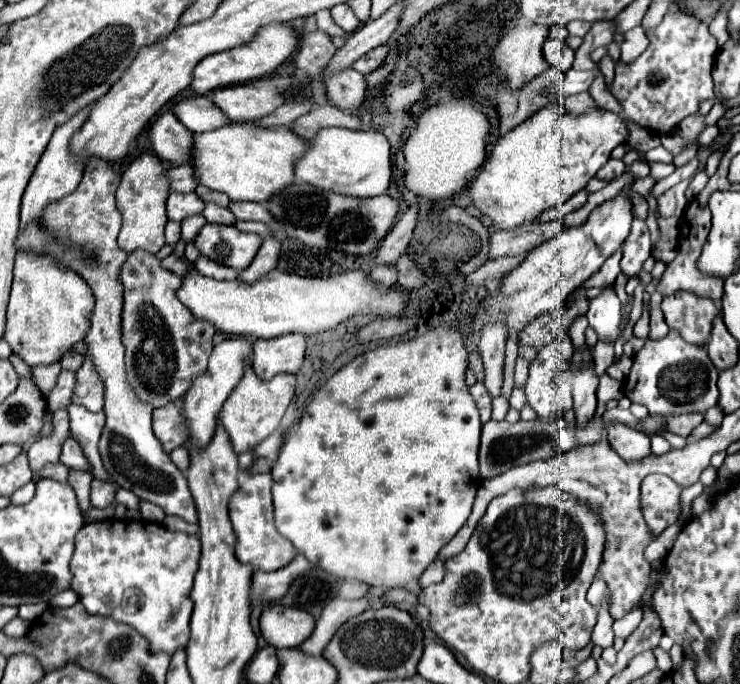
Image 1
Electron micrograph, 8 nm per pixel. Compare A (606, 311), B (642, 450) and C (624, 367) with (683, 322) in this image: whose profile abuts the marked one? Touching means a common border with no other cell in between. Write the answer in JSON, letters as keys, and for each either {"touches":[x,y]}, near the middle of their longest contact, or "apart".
{"A":"apart","B":"apart","C":"apart"}

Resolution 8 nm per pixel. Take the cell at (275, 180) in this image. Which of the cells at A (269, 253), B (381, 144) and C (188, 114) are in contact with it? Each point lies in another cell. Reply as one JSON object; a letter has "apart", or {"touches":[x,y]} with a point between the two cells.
{"A":"apart","B":{"touches":[297,159]},"C":{"touches":[211,129]}}

